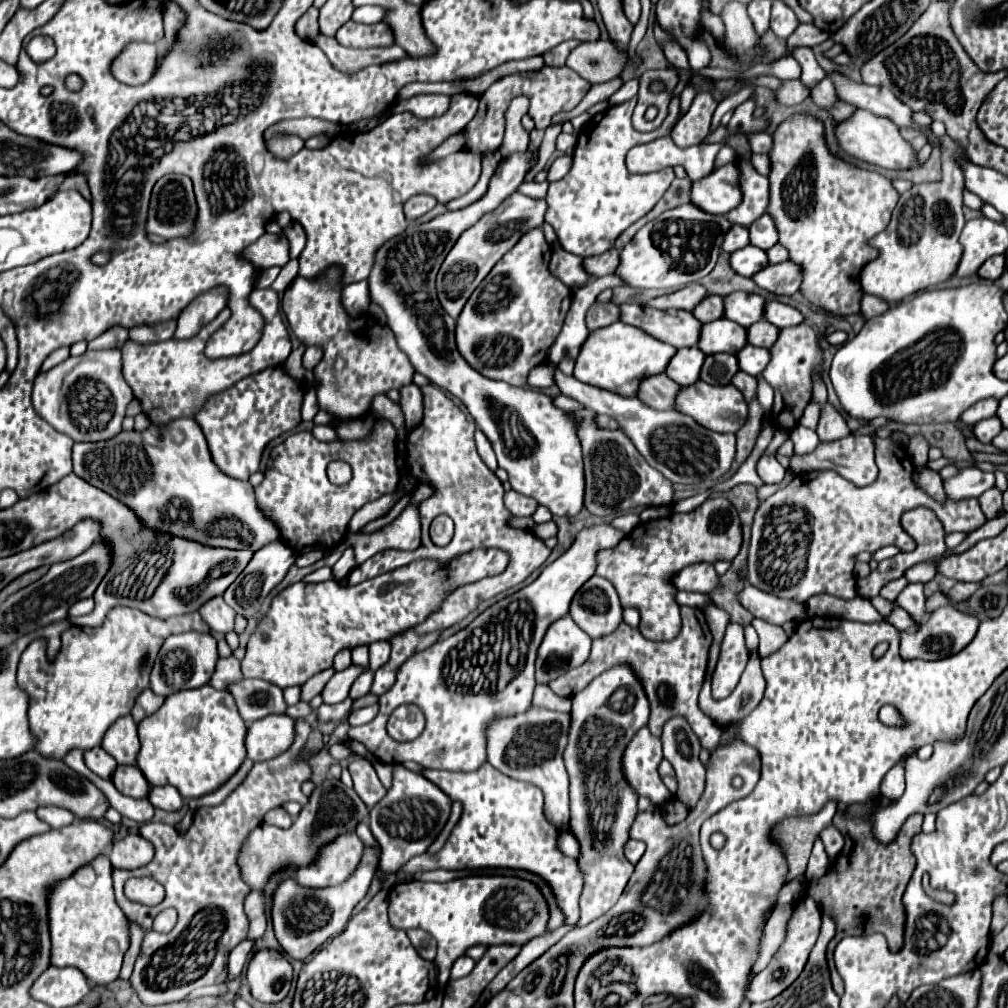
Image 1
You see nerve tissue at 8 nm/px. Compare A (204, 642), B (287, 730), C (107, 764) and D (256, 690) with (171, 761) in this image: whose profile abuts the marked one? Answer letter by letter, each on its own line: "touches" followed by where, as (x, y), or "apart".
A: touches (186, 689)
B: touches (245, 742)
C: apart
D: touches (237, 708)

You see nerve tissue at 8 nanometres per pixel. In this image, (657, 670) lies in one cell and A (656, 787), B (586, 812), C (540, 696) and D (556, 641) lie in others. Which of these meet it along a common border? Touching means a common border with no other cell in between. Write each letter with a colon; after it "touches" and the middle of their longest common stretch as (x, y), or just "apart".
A: touches (651, 732)
B: touches (638, 680)
C: touches (557, 693)
D: touches (574, 667)

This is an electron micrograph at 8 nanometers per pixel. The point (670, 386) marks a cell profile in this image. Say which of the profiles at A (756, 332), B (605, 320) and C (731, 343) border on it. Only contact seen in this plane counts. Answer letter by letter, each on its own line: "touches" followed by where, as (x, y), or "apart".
A: apart
B: apart
C: apart

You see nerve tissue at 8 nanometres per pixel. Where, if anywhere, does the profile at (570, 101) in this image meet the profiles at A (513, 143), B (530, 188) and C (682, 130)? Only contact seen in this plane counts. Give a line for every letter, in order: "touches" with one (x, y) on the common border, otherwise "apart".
A: touches (505, 124)
B: apart
C: apart

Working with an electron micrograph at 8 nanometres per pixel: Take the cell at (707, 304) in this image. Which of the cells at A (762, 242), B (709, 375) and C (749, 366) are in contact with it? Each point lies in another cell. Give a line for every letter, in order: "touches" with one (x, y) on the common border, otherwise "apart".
A: apart
B: apart
C: apart

